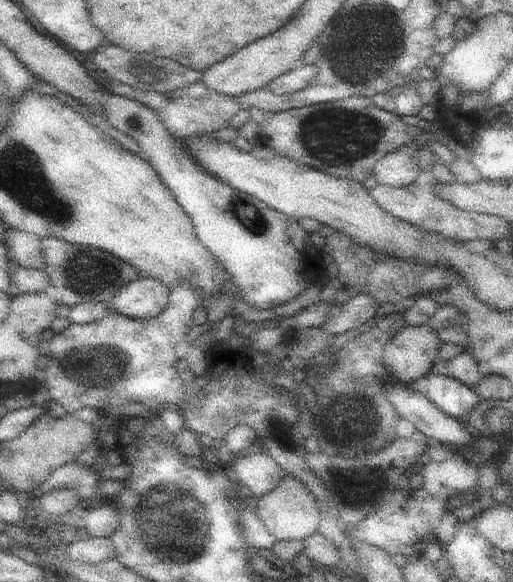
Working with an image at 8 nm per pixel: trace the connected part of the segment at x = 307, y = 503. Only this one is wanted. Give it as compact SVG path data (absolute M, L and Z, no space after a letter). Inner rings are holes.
M287 474L272 492L260 497L256 508L260 520L277 541L294 539L305 541L320 526L321 514L314 496L300 480L292 475Z

